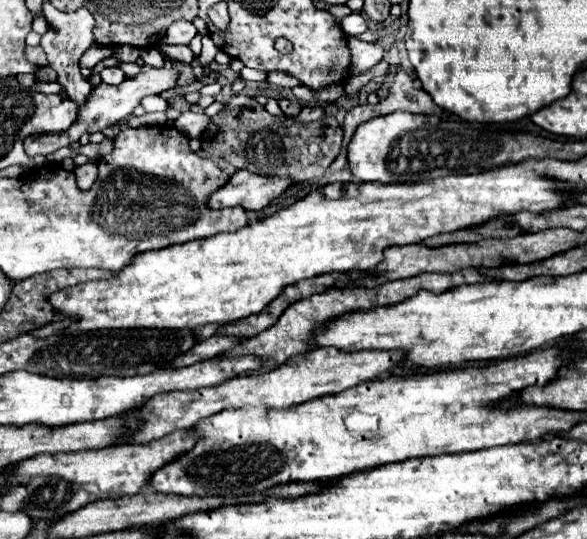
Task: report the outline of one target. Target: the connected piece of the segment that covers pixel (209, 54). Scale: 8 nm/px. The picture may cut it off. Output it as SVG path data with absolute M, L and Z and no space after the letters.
M208 35L203 36L202 47L203 50L197 60L200 65L204 67L205 65L210 64L214 61L215 55L219 49L216 47L216 45L214 45L211 37Z

